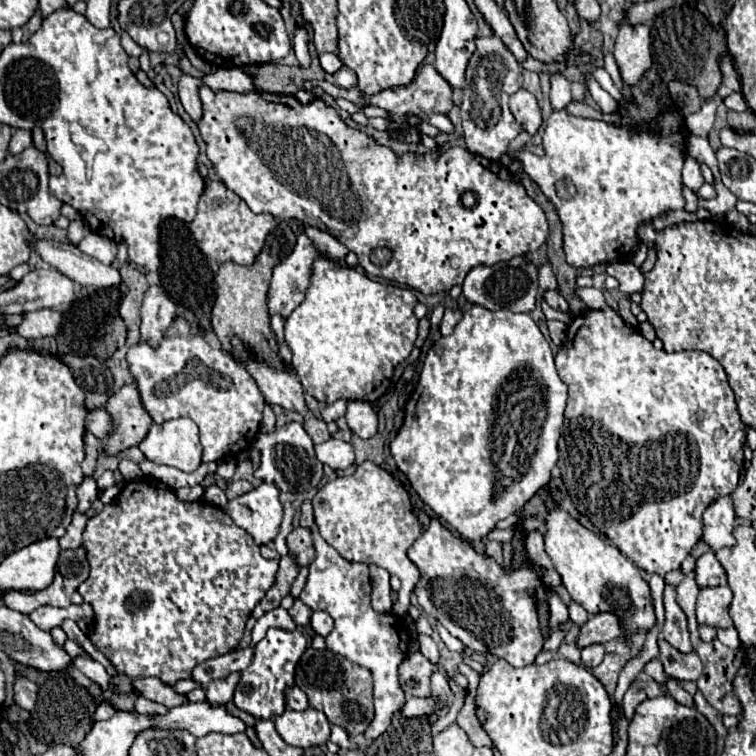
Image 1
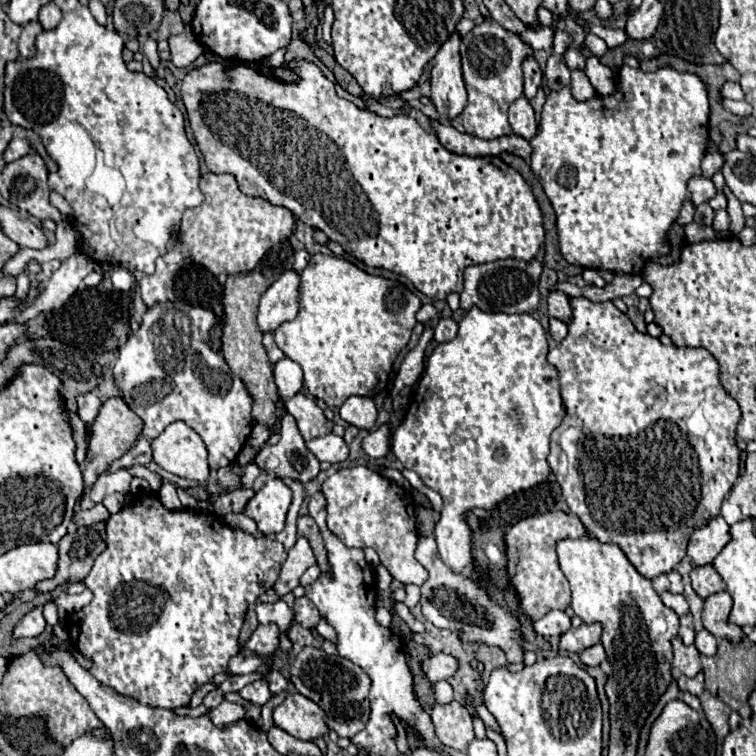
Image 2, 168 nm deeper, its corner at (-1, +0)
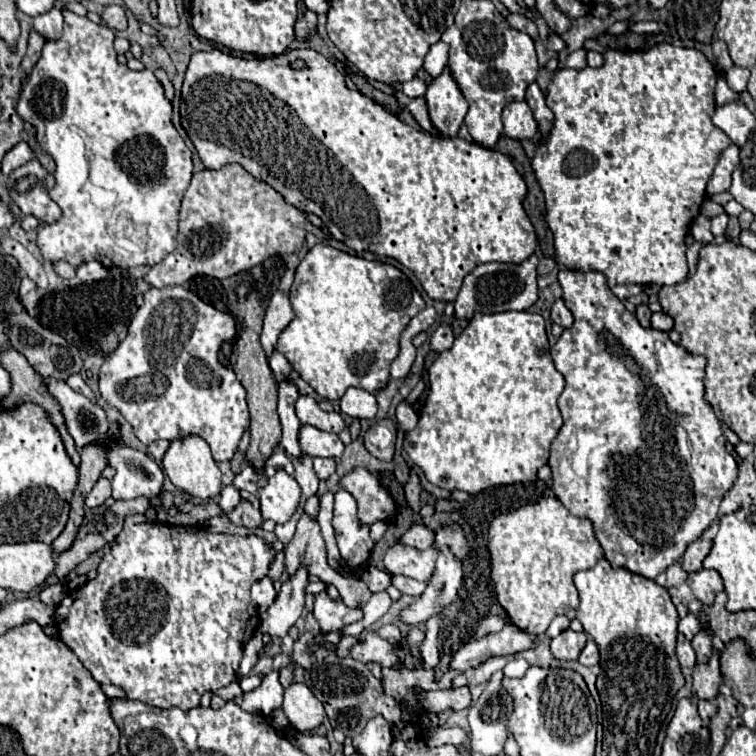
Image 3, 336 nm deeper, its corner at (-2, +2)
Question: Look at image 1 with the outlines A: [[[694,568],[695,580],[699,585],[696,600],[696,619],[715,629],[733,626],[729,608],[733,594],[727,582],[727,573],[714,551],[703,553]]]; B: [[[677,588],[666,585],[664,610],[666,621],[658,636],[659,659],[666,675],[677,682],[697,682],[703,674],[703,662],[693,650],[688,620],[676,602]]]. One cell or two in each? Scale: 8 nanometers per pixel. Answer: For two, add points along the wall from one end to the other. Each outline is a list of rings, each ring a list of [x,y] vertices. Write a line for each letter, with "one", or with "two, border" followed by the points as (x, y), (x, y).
A: two, border (727, 584), (713, 586), (699, 587)
B: two, border (661, 634), (678, 650), (683, 652), (694, 650)

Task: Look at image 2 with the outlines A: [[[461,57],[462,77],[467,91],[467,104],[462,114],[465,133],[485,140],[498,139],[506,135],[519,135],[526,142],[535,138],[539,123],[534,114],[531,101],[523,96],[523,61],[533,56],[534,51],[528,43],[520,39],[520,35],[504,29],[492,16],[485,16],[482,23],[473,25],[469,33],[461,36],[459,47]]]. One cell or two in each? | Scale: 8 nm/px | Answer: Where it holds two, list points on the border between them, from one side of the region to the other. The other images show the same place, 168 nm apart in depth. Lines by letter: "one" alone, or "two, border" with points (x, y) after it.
A: two, border (522, 96), (519, 96), (507, 108), (507, 121), (513, 133)

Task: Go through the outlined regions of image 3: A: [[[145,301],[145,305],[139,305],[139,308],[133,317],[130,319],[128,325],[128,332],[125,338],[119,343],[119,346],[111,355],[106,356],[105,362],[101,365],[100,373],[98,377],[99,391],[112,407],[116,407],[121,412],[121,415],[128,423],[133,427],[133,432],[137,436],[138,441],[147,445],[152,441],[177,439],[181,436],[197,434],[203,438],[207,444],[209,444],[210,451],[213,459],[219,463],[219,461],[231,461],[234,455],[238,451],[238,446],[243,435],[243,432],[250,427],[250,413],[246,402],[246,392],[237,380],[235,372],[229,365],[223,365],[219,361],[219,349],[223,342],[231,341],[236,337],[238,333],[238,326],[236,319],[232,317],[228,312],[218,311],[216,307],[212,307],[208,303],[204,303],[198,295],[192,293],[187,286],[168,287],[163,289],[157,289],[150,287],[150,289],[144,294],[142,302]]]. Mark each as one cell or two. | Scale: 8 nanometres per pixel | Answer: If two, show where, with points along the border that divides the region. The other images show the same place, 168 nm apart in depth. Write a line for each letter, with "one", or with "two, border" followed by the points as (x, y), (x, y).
A: one

